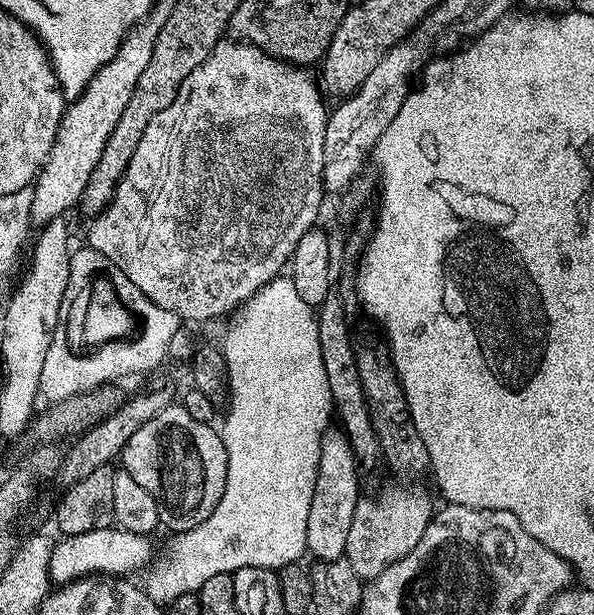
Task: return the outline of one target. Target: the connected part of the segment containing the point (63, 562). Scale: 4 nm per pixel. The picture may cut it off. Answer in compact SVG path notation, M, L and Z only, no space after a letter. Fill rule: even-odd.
M120 527L65 537L54 544L50 556L49 580L53 583L68 583L94 575L133 575L129 573L136 569L144 570L154 560L153 545L149 541L152 540L144 533L128 533Z

